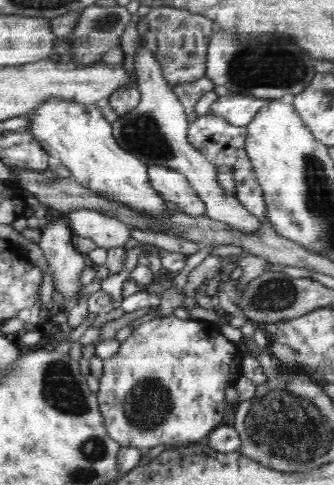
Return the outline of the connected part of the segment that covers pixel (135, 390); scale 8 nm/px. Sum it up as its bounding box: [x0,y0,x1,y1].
[96,316,243,449]

